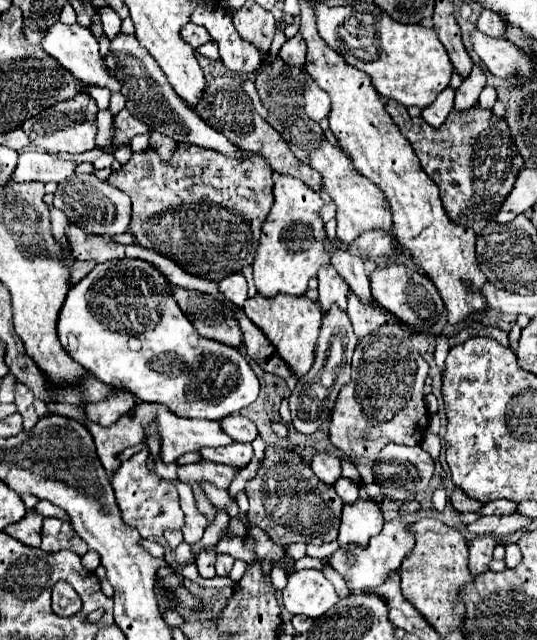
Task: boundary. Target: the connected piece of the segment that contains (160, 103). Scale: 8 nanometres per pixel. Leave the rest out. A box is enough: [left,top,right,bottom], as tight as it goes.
[104,33,246,161]

